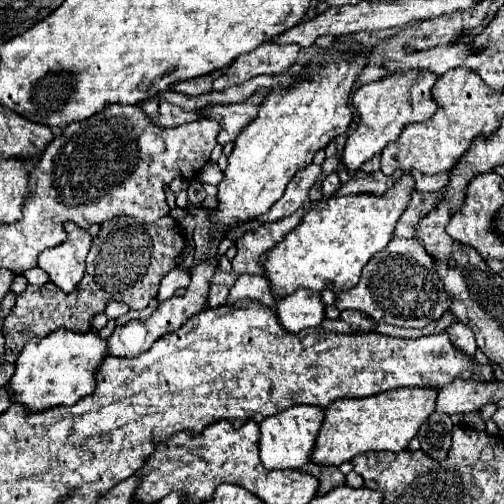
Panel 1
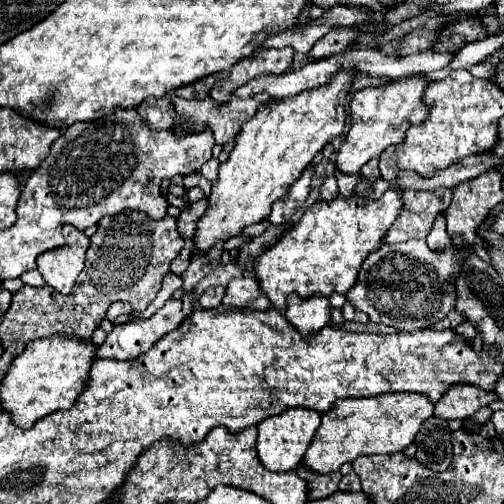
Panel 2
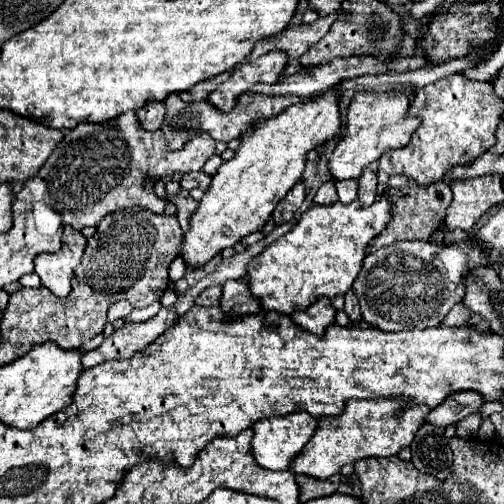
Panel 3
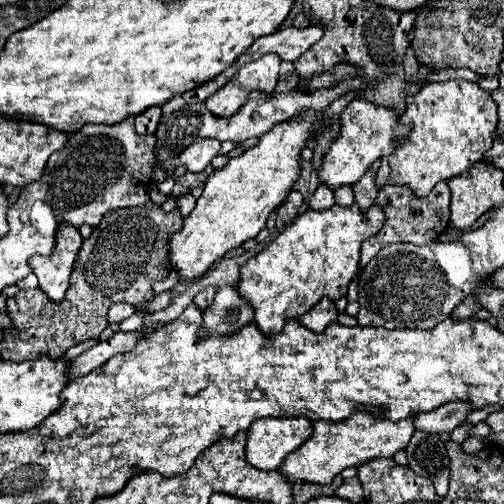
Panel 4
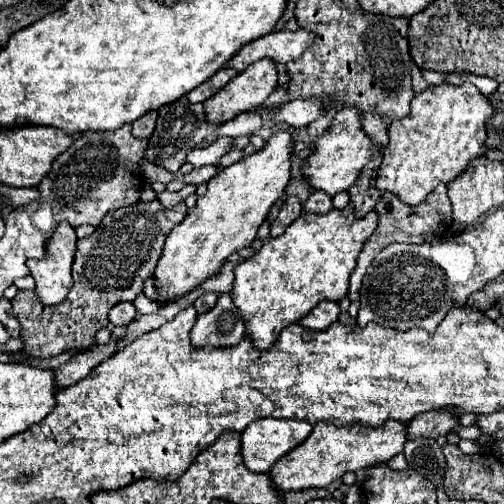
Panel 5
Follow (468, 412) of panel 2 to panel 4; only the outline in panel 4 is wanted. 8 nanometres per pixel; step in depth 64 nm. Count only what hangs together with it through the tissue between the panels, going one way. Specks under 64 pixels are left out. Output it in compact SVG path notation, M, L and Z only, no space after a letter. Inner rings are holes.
M448 402L440 408L436 408L434 412L422 412L420 416L416 416L414 428L420 432L428 432L428 434L452 432L454 428L458 428L464 422L464 418L470 410L472 408L468 402Z

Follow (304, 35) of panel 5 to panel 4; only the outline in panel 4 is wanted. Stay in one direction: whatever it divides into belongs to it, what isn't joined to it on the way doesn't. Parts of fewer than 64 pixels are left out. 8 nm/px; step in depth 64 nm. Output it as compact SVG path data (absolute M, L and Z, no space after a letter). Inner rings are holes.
M308 26L308 28L282 28L274 34L258 38L244 56L240 56L236 62L238 66L244 66L252 60L262 58L264 54L278 54L282 60L294 62L300 58L314 42L322 38L322 28L320 26Z

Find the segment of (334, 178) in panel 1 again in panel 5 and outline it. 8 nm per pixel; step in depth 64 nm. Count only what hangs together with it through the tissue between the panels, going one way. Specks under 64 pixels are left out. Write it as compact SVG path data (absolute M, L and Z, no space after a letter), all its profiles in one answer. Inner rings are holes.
M312 192L310 198L302 204L304 212L314 212L314 214L326 214L328 210L332 210L332 198L324 196L324 192Z

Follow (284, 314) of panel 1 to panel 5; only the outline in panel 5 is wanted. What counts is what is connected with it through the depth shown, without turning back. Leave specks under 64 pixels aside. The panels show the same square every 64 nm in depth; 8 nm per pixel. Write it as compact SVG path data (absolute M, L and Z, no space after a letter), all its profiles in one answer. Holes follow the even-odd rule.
M324 300L316 308L312 308L312 312L308 312L308 316L304 316L304 320L300 320L300 324L310 330L324 330L332 322L338 320L338 314L340 314L338 302Z

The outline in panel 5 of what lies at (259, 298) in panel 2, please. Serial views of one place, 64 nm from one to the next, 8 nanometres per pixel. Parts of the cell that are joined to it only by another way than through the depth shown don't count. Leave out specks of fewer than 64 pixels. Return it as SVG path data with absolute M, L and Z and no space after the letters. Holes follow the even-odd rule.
M222 294L210 312L196 318L190 342L194 348L228 348L236 346L244 336L244 320L238 314L238 308L232 304L230 294Z

